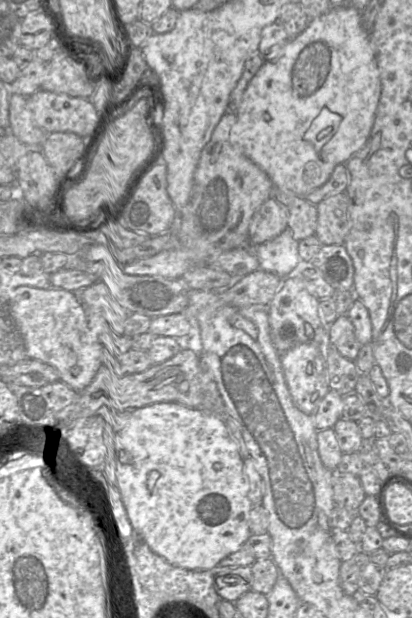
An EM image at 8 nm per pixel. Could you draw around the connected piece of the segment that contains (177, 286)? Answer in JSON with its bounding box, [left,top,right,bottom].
[85,245,189,319]

